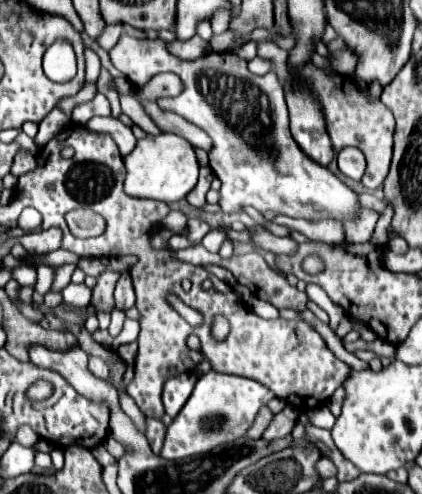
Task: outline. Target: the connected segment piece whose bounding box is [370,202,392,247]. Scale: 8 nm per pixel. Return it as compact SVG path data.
M386 202L386 208L384 208L384 212L382 212L382 216L380 216L376 224L374 234L372 235L370 242L376 245L388 246L388 227L391 224L391 220L392 206L388 206L388 202Z

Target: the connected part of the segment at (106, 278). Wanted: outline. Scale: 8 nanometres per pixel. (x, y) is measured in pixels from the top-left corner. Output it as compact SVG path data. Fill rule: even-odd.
M104 272L100 278L98 278L98 284L96 288L92 290L92 306L96 306L100 312L112 312L114 308L114 286L120 278L120 272Z

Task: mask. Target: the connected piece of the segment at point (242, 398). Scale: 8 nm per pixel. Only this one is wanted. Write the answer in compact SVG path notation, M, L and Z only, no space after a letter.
M214 370L202 374L192 396L188 398L188 402L184 404L172 426L168 426L160 456L166 460L178 460L192 454L204 454L220 444L234 442L236 438L246 434L260 406L268 404L268 400L272 398L274 394L256 380L232 374L220 374Z

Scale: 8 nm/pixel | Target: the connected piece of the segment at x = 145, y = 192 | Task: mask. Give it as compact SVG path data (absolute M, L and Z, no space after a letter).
M160 132L158 136L148 134L146 138L138 140L136 148L128 156L124 156L124 164L128 172L124 190L126 194L136 198L178 202L186 198L186 194L198 182L198 160L194 146L172 132Z

